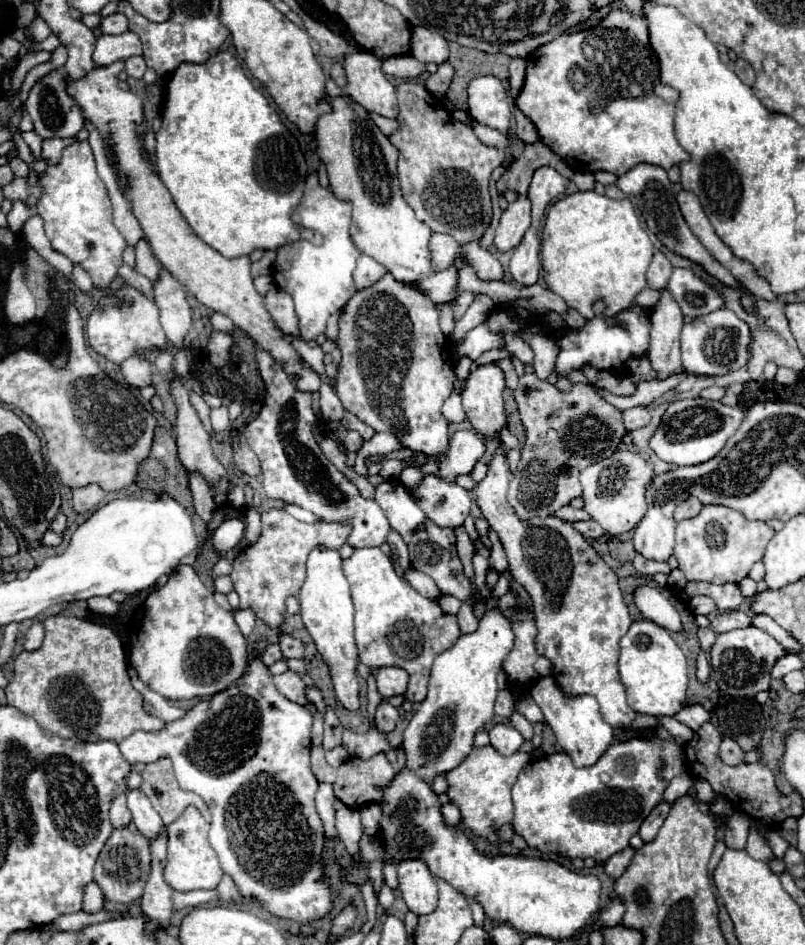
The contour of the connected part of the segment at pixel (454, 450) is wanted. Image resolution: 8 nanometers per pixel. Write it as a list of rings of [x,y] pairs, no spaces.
[[[473,429],[457,431],[449,439],[449,451],[439,461],[437,477],[453,483],[459,475],[471,473],[473,465],[479,461],[483,453],[485,453],[485,439],[477,431]]]

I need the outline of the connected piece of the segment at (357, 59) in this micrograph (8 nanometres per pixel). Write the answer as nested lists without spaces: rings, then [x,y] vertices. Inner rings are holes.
[[[355,51],[345,57],[343,67],[347,73],[345,93],[349,97],[371,113],[389,119],[397,117],[397,93],[393,83],[381,71],[381,59],[369,51]]]

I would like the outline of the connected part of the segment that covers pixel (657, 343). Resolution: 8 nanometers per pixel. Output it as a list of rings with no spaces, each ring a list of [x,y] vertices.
[[[661,289],[661,297],[651,313],[651,345],[649,345],[649,361],[657,371],[657,377],[665,379],[675,371],[681,371],[681,351],[679,351],[679,335],[683,329],[683,313],[673,301],[669,289]]]

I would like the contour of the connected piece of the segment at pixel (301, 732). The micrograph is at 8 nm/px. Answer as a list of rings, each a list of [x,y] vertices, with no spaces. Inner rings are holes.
[[[253,659],[245,675],[219,693],[219,711],[213,709],[211,701],[201,701],[189,709],[183,719],[169,723],[163,731],[137,731],[119,743],[121,755],[129,765],[153,763],[159,757],[169,757],[173,761],[181,789],[201,795],[207,803],[213,817],[209,843],[217,851],[223,871],[231,875],[239,893],[257,901],[269,913],[297,921],[299,925],[319,921],[333,909],[333,889],[323,863],[323,823],[315,811],[317,779],[309,765],[311,721],[303,705],[289,701],[275,689],[267,665]],[[241,789],[243,799],[233,799]]]

